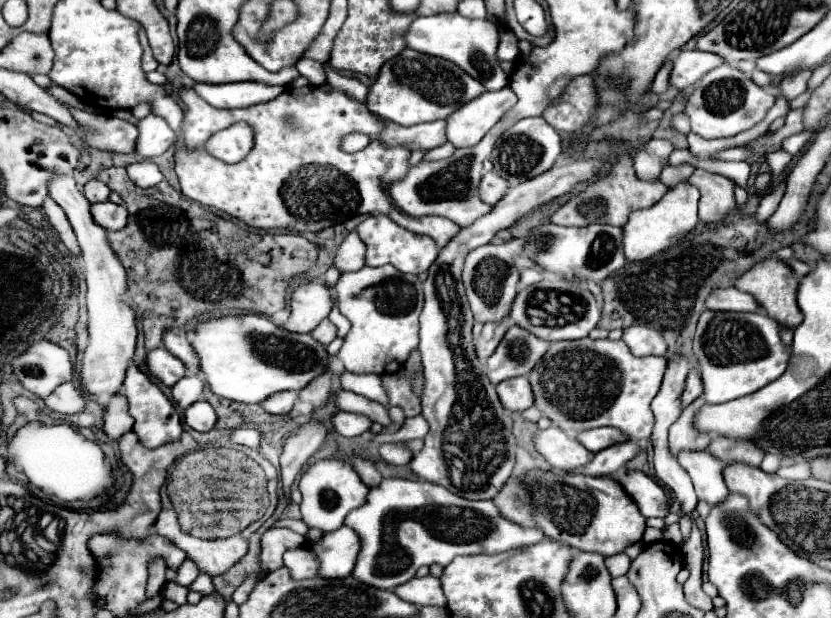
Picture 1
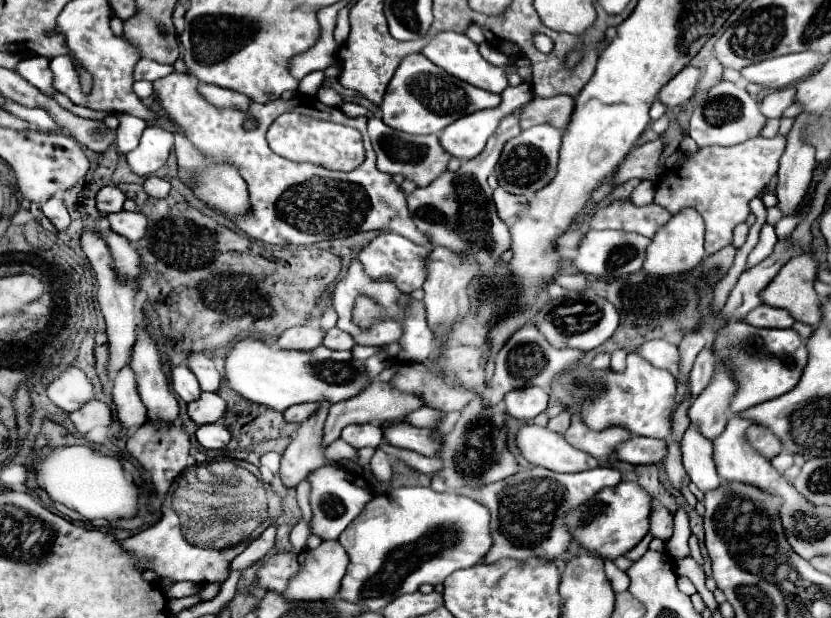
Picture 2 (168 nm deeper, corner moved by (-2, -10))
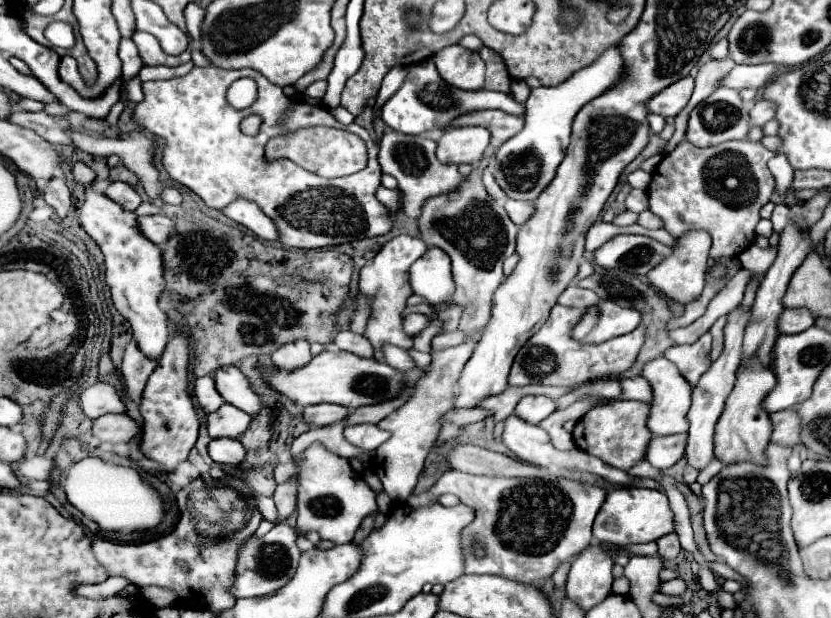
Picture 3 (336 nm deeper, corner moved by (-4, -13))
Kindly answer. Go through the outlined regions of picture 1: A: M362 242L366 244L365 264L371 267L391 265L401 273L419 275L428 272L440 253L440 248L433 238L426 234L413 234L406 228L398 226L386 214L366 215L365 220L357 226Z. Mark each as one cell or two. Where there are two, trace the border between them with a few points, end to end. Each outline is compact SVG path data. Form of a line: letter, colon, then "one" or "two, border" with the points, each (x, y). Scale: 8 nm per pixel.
A: one

